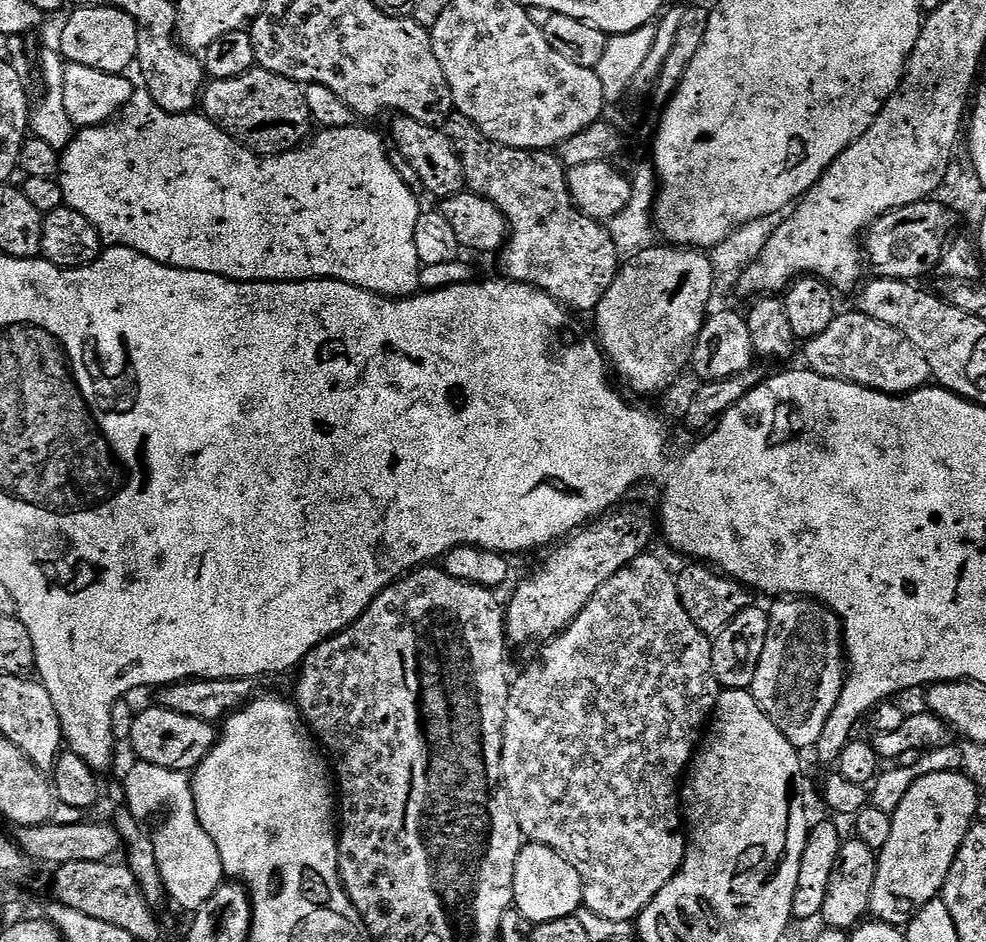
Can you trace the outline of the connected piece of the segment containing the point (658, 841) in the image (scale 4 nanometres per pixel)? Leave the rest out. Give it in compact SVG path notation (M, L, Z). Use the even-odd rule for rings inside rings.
M642 554L634 558L614 578L606 581L586 602L578 618L559 636L543 645L544 653L540 664L532 664L520 677L511 681L508 690L508 705L504 719L504 737L498 757L498 776L508 793L508 800L516 815L518 826L525 841L541 844L554 850L574 870L578 870L584 887L583 907L604 919L627 925L635 921L653 900L674 878L674 874L684 861L685 833L682 831L682 809L678 795L678 785L698 747L698 741L709 723L716 707L716 699L722 691L712 669L712 640L690 622L690 614L682 606L676 589L676 576L668 573L668 568L653 554Z

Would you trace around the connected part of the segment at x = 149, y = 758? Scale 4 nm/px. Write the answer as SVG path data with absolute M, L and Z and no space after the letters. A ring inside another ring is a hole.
M159 706L151 707L142 709L133 718L132 729L128 732L132 748L136 751L135 759L145 760L154 766L166 766L166 770L191 773L212 753L218 739L217 729L198 718L186 718L186 714L174 714L174 710Z

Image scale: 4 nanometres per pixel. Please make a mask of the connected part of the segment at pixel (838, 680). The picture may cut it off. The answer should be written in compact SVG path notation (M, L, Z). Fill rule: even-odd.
M780 598L768 613L768 633L758 670L750 689L758 706L778 726L778 730L796 749L816 744L826 726L828 716L836 708L846 679L844 630L840 619L818 600L807 598Z

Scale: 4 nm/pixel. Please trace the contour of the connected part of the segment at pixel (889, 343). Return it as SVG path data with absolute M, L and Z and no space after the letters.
M859 310L841 311L813 340L803 345L804 360L811 371L826 378L850 382L858 386L886 392L890 396L906 396L917 392L932 380L930 362L922 358L922 350L894 326L882 326Z

